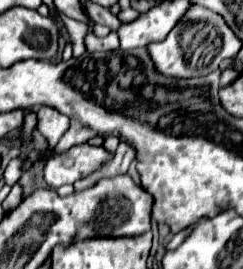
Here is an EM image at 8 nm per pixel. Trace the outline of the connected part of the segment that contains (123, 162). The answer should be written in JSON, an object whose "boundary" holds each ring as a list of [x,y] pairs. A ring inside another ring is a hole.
{"boundary":[[[120,142],[120,146],[116,148],[116,154],[114,154],[114,158],[112,158],[112,162],[106,164],[104,168],[100,168],[100,170],[96,170],[92,176],[86,176],[86,178],[78,180],[78,182],[74,184],[74,190],[80,192],[80,190],[84,190],[84,188],[94,186],[94,184],[96,184],[98,180],[102,180],[102,178],[112,178],[112,176],[126,174],[130,162],[134,160],[134,156],[136,156],[136,152],[134,152],[134,148],[132,148],[132,144]]]}

